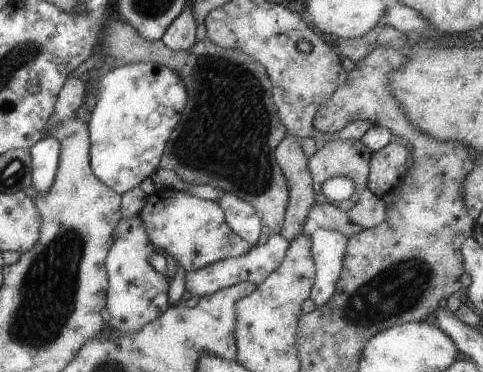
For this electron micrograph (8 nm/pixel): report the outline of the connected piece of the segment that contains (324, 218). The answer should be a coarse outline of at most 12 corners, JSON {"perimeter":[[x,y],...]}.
{"perimeter":[[314,202],[308,219],[349,237],[362,231],[331,203]]}

